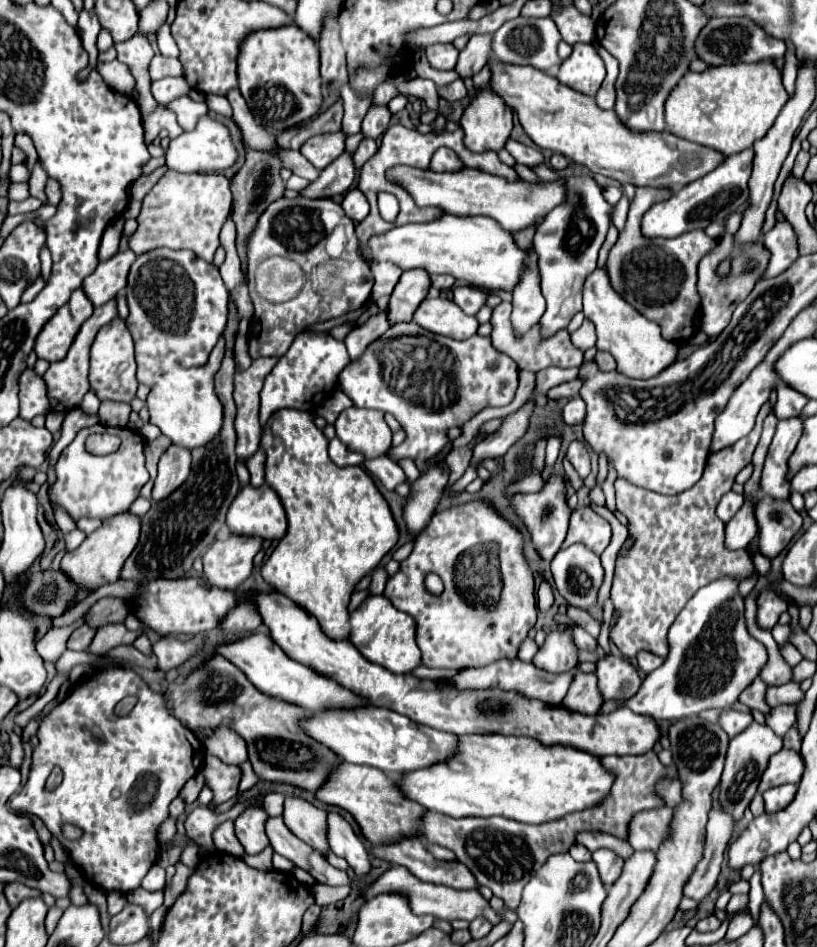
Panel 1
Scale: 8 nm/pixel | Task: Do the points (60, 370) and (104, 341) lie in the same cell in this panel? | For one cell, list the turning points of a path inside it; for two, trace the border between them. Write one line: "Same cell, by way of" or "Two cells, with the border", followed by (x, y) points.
Two cells, with the border (90, 390), (88, 380), (90, 350), (95, 340), (95, 335), (97, 335), (103, 325), (110, 323), (115, 317), (118, 317)

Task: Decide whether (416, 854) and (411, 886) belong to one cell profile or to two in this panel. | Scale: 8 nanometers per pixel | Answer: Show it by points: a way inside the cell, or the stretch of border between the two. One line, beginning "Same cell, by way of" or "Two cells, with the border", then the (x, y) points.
Two cells, with the border (390, 866), (406, 867), (407, 871), (411, 872), (411, 875), (418, 877), (419, 881), (424, 881), (425, 883), (446, 885), (455, 889), (466, 890)

